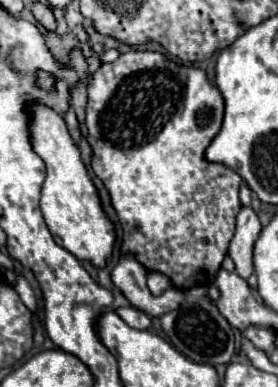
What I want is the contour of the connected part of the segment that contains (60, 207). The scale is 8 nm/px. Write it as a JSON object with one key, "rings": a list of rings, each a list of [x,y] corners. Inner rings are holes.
{"rings":[[[35,104],[31,108],[31,142],[33,150],[47,164],[47,178],[41,192],[41,212],[53,240],[69,250],[77,260],[87,260],[95,268],[105,268],[115,246],[115,226],[101,206],[99,190],[89,178],[89,172],[81,160],[81,152],[63,118],[47,106]]]}

